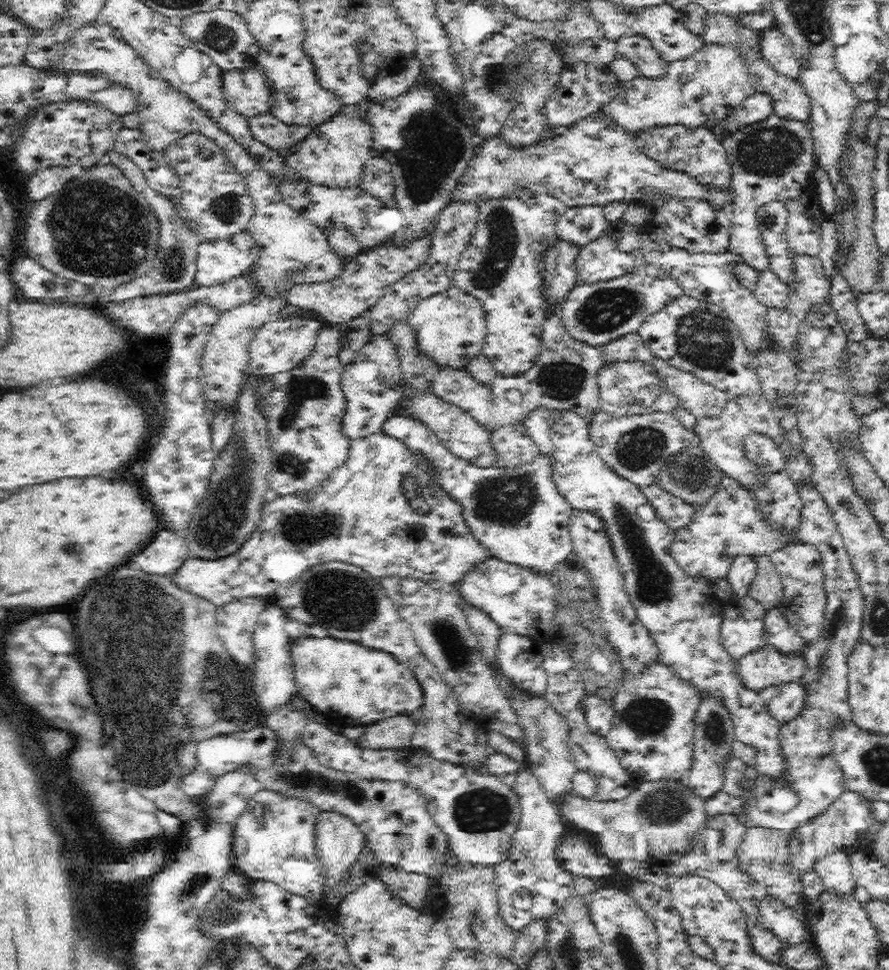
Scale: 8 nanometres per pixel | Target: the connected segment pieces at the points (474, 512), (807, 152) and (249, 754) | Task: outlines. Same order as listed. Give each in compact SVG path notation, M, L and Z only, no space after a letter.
M394 414L383 428L392 436L401 437L411 448L421 448L426 456L433 456L433 460L441 465L441 484L444 484L445 491L449 492L456 500L464 505L464 520L471 528L473 535L481 540L481 543L493 552L493 556L499 559L510 561L512 564L520 564L528 568L536 568L540 572L551 573L556 564L564 562L572 552L575 552L573 537L570 534L570 517L573 507L569 500L558 490L553 477L553 470L556 468L556 460L552 461L545 457L524 465L509 467L482 468L451 453L445 444L420 421L410 417Z
M776 112L768 124L746 127L722 143L732 165L731 244L728 252L740 258L733 268L739 284L753 292L758 273L769 268L769 257L756 212L766 202L784 201L786 196L796 198L806 183L813 182L813 161L816 158L813 138L807 123L788 120Z
M263 722L247 732L200 742L197 748L200 766L215 778L250 770L266 791L286 799L304 800L320 812L334 811L349 816L368 838L382 865L430 876L440 874L438 856L442 854L442 848L448 848L447 837L427 811L426 799L415 788L398 781L366 779L357 773L324 765L314 749L306 745L304 734L286 741Z

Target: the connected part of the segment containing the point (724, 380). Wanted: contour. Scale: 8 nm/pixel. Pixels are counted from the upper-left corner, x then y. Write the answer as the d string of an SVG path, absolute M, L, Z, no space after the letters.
M681 295L661 311L649 316L637 332L653 356L669 366L693 373L703 381L732 396L762 394L756 363L748 354L736 327L724 317L722 308Z

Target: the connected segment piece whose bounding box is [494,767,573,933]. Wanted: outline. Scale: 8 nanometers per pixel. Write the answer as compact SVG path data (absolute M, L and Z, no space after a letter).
M524 767L519 770L512 789L519 794L521 823L513 837L510 857L494 869L499 914L509 931L515 933L535 917L548 919L558 912L570 892L573 874L564 872L554 858L557 841L566 830L565 819L554 797L550 797L540 779Z

